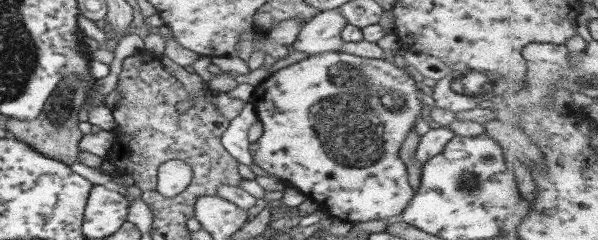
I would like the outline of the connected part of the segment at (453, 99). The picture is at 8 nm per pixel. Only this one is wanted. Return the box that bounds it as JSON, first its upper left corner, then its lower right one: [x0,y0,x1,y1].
[432,72,487,114]

